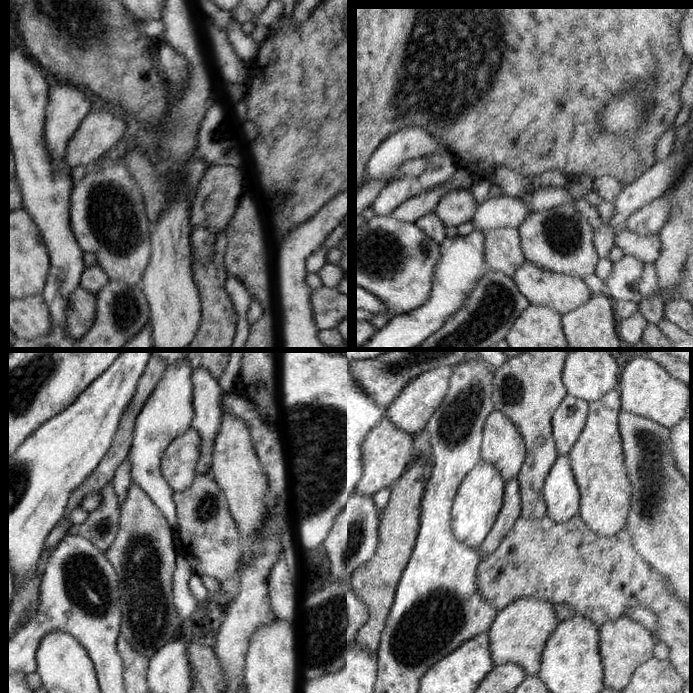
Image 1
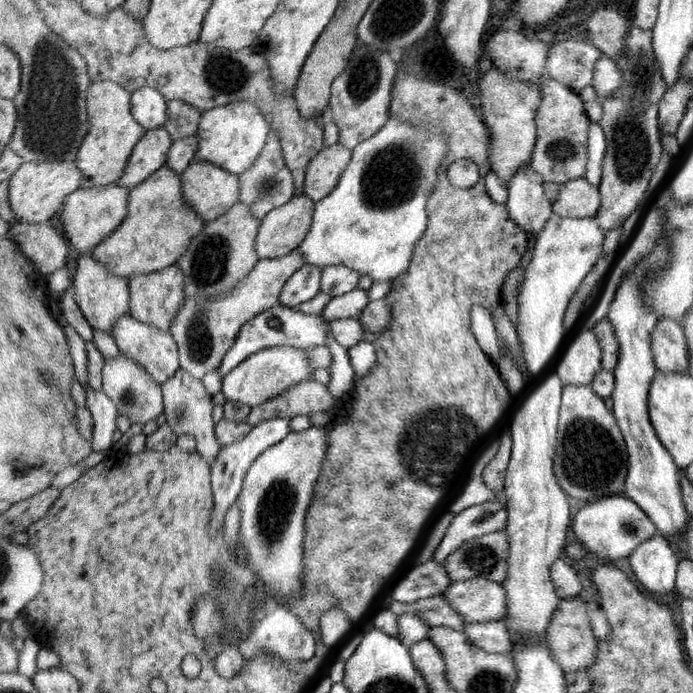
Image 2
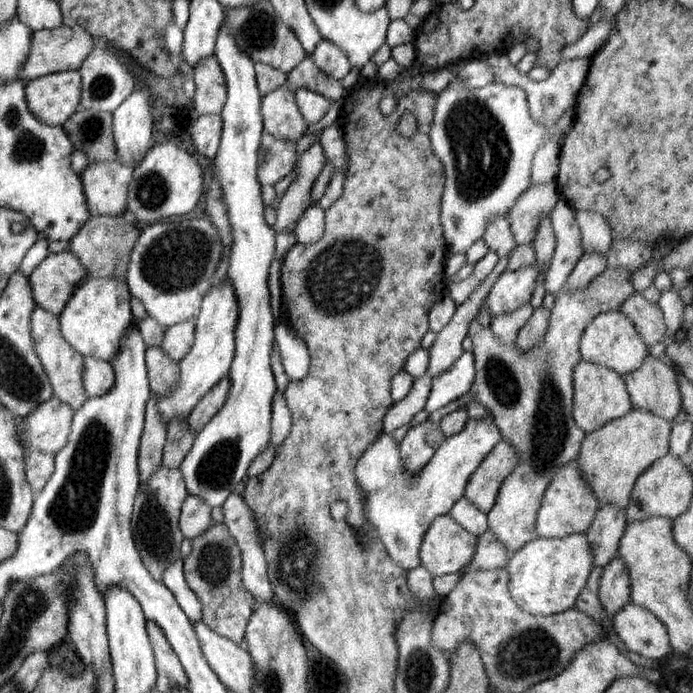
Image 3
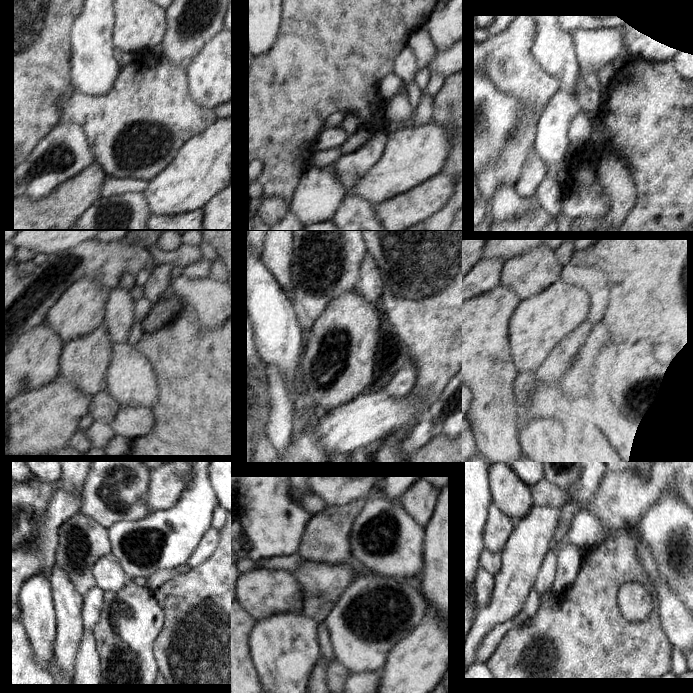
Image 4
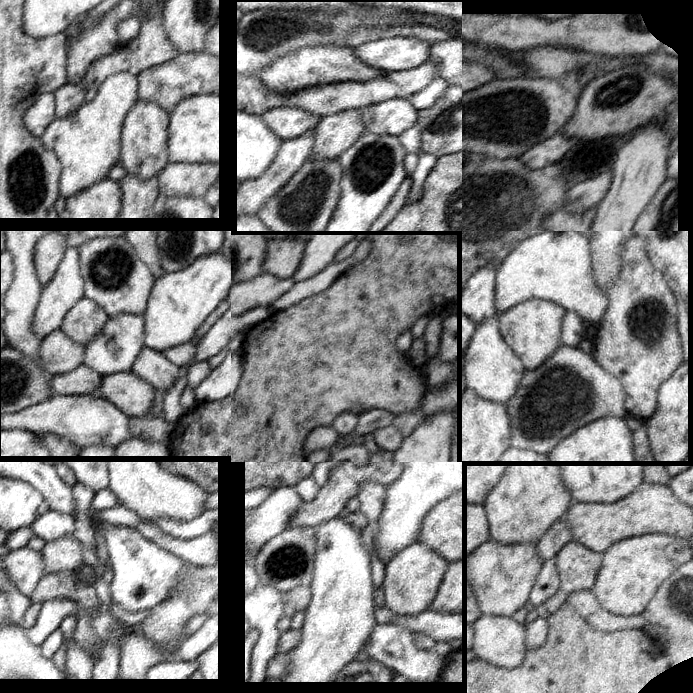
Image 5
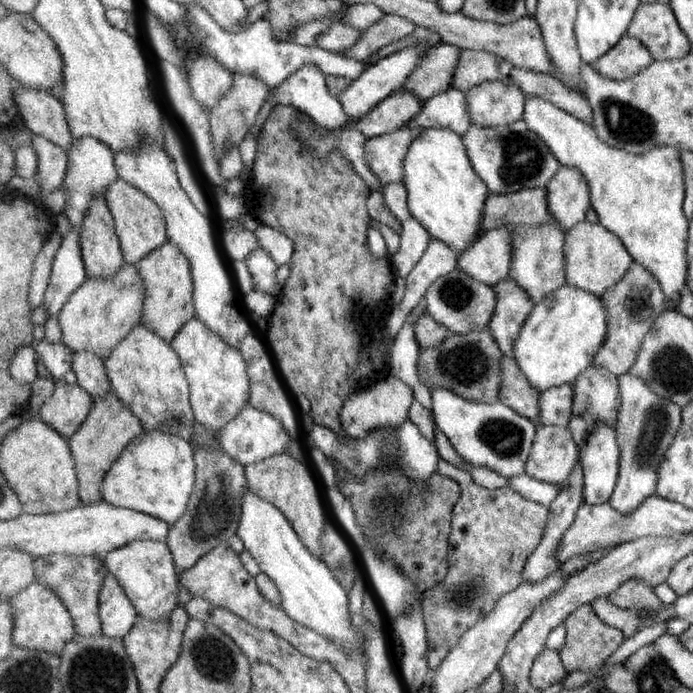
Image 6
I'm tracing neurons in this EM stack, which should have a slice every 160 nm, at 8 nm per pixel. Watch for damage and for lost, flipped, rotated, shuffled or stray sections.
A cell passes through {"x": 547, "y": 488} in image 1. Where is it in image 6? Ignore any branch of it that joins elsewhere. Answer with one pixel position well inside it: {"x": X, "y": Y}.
{"x": 115, "y": 611}

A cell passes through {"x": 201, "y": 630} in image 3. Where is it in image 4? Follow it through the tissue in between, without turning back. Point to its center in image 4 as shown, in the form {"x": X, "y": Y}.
{"x": 87, "y": 675}

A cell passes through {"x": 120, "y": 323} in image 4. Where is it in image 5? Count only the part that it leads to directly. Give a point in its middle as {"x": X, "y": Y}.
{"x": 440, "y": 625}

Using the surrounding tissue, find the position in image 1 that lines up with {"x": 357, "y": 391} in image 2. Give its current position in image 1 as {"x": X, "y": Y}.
{"x": 323, "y": 238}

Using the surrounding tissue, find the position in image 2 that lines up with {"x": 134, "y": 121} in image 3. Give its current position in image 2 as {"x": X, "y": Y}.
{"x": 650, "y": 597}

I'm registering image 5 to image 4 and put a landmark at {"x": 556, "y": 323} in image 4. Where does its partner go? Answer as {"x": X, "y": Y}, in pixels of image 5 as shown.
{"x": 638, "y": 585}

